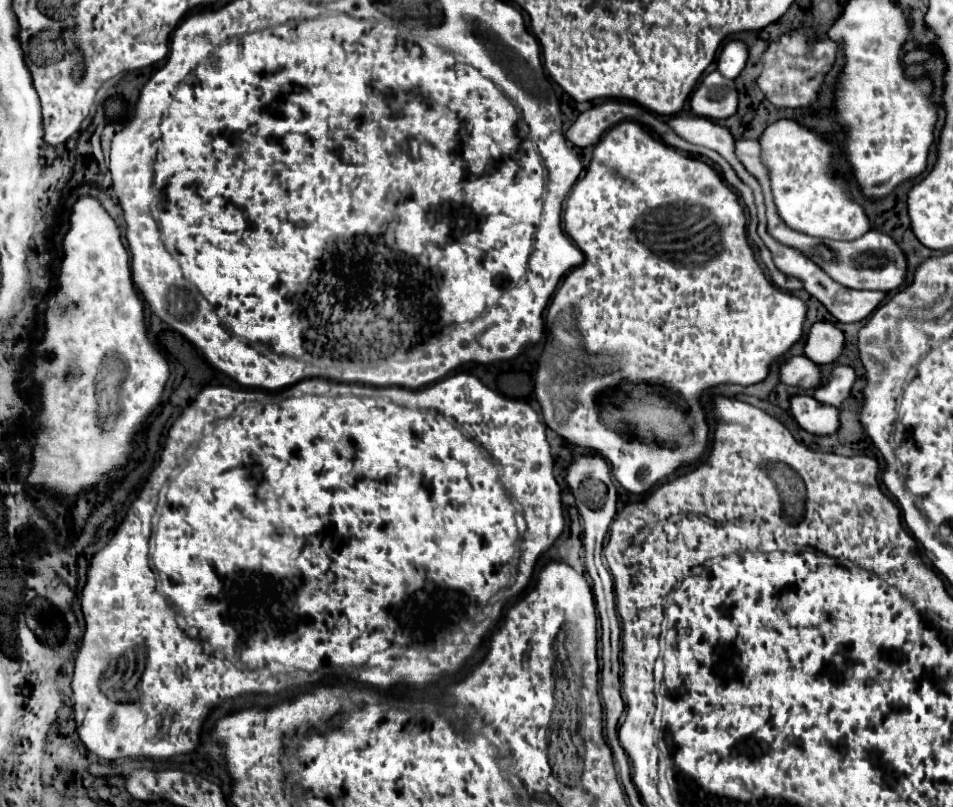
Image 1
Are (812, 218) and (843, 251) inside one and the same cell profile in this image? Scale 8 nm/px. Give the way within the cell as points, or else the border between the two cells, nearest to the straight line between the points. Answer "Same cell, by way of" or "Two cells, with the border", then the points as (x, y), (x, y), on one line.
Two cells, with the border (786, 227), (796, 232), (803, 232), (808, 236), (815, 236), (817, 239), (825, 238), (835, 241), (852, 241), (865, 234)

